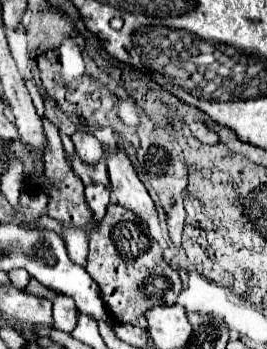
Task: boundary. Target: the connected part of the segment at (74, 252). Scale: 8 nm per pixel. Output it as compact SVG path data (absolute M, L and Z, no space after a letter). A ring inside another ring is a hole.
M45 216L41 218L41 223L47 227L53 227L57 233L65 237L67 251L73 263L85 267L89 251L89 233L81 231L79 227L63 227L55 219Z

